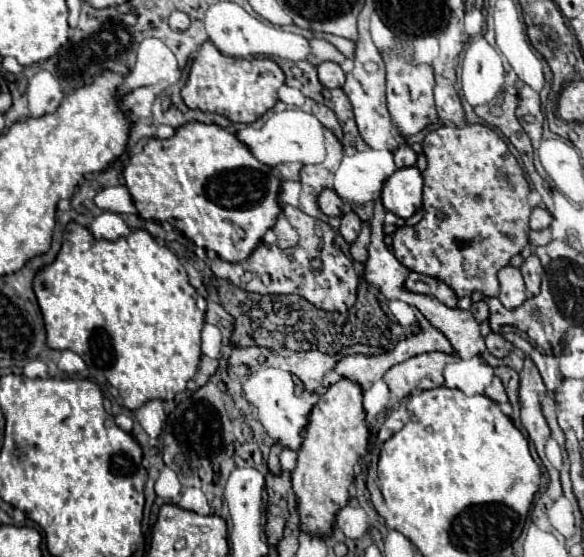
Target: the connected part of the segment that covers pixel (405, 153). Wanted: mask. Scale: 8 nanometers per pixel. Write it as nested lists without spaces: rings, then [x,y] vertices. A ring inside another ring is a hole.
[[[400,147],[394,151],[394,161],[396,161],[398,169],[414,167],[416,165],[416,153],[410,147]]]

